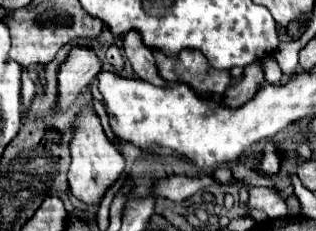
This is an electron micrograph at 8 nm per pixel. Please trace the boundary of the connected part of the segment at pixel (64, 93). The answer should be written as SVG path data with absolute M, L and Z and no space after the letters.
M73 47L67 59L59 65L57 73L57 101L55 109L67 109L73 105L77 95L91 83L101 71L101 59L91 47Z

